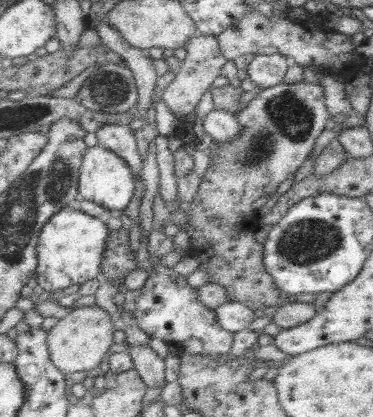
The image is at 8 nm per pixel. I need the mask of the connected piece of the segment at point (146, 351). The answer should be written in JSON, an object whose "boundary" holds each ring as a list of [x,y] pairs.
{"boundary":[[[145,344],[145,346],[132,346],[130,354],[135,359],[136,369],[142,374],[142,378],[146,380],[146,383],[149,384],[151,388],[162,388],[161,395],[163,391],[168,386],[167,382],[167,362],[163,360],[153,348]]]}

